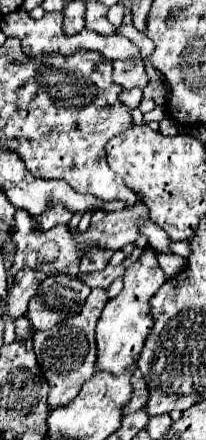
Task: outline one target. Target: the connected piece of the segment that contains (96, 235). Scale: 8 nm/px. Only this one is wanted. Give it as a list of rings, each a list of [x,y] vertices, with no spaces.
[[[138,201],[132,207],[126,207],[122,211],[108,213],[100,223],[90,225],[84,233],[76,231],[76,241],[80,247],[98,245],[104,249],[122,249],[128,243],[134,243],[140,237],[140,225],[138,221],[150,219],[148,207],[144,201]]]

